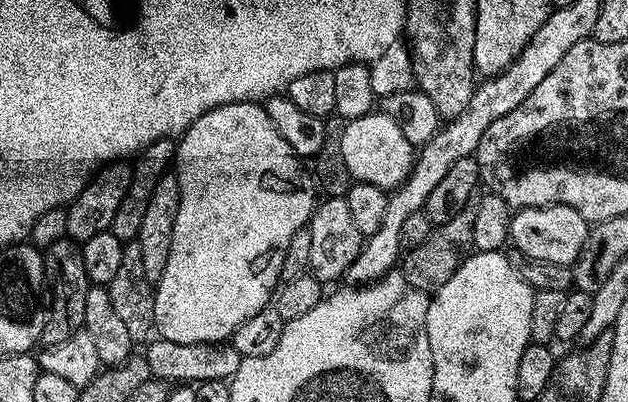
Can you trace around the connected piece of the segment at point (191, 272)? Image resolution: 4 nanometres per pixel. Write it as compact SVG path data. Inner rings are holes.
M226 103L217 109L209 109L193 125L189 125L178 140L173 160L173 174L179 182L181 201L177 209L177 221L173 225L173 249L169 249L169 261L165 261L165 273L159 278L155 287L155 331L162 338L178 343L222 343L230 340L237 325L249 321L253 313L261 313L263 307L272 302L277 288L280 286L281 265L285 261L285 249L289 249L289 241L293 241L293 233L311 222L311 215L317 206L316 188L312 176L305 168L304 160L293 153L289 141L277 133L277 125L269 121L266 106L254 103Z

